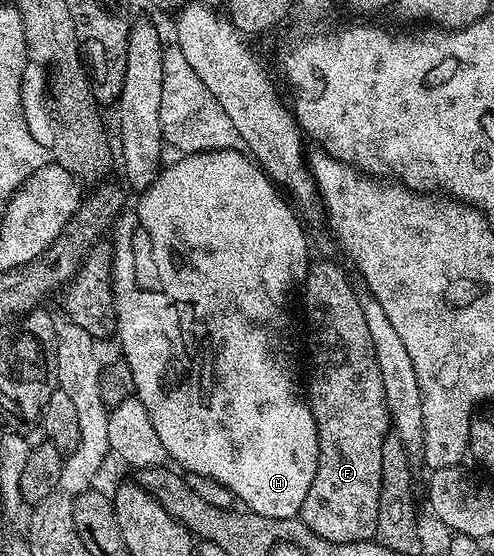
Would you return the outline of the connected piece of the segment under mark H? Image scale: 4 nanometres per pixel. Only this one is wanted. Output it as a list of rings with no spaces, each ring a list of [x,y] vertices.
[[[241,149],[203,150],[201,154],[187,154],[179,159],[170,167],[167,165],[159,169],[155,182],[137,195],[138,227],[130,238],[130,246],[113,251],[114,303],[118,317],[116,342],[122,345],[121,357],[132,368],[136,397],[140,404],[144,404],[144,408],[148,408],[148,416],[152,416],[152,424],[160,435],[160,444],[164,444],[166,457],[171,463],[179,462],[174,464],[183,471],[191,470],[202,478],[219,482],[242,501],[239,503],[245,509],[260,516],[296,518],[301,515],[308,488],[312,488],[312,476],[316,476],[318,429],[309,401],[303,391],[302,394],[298,391],[298,382],[290,367],[290,354],[286,351],[286,329],[290,326],[290,318],[286,315],[286,297],[294,285],[297,287],[306,281],[306,272],[312,265],[310,246],[306,243],[301,220],[294,215],[295,207],[283,197],[266,171],[256,168],[255,163]]]

